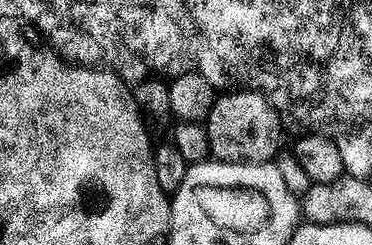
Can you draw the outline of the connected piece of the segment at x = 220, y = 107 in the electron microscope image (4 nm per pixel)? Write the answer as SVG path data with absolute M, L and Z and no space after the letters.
M232 89L218 95L206 123L211 158L221 162L270 162L280 153L279 114L253 90Z

